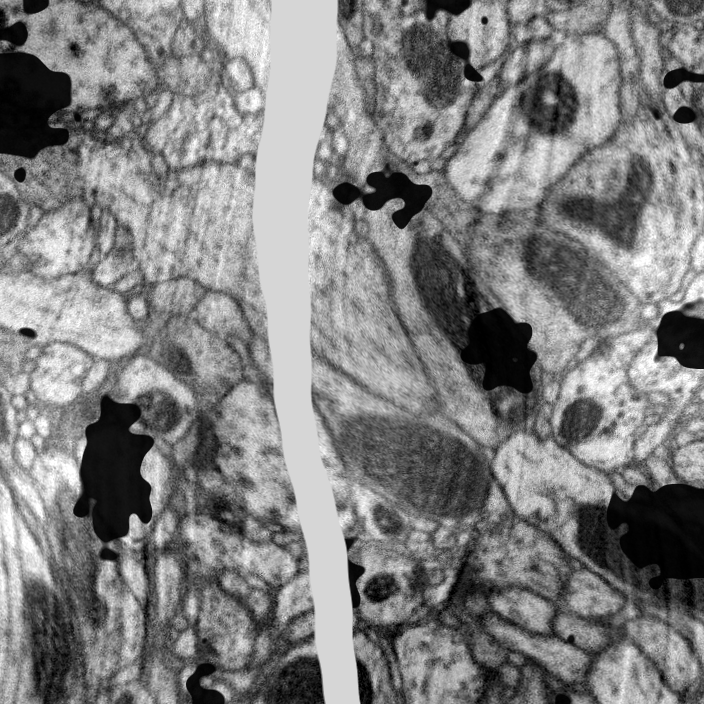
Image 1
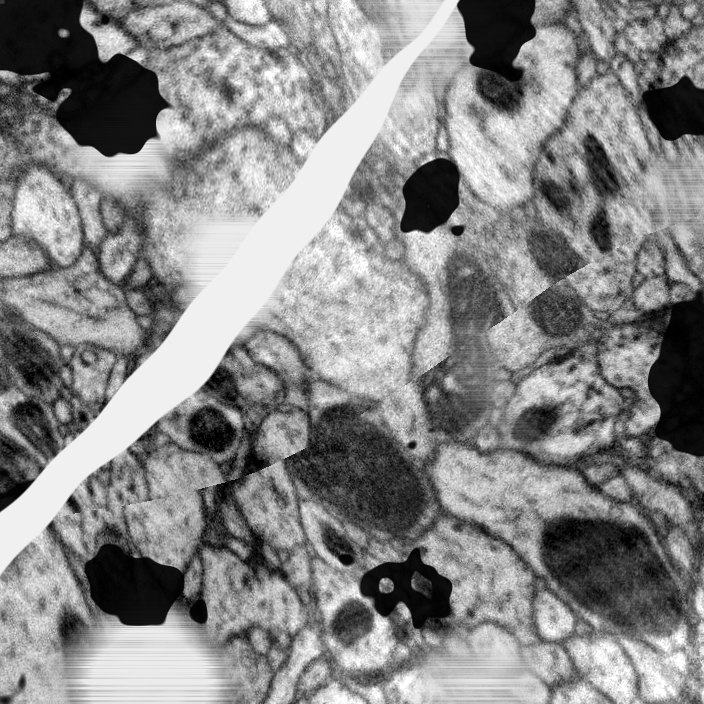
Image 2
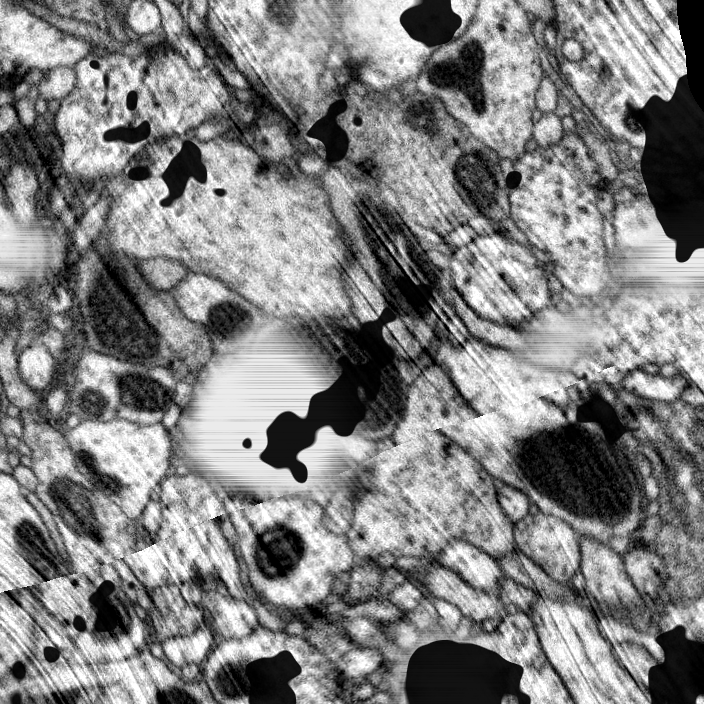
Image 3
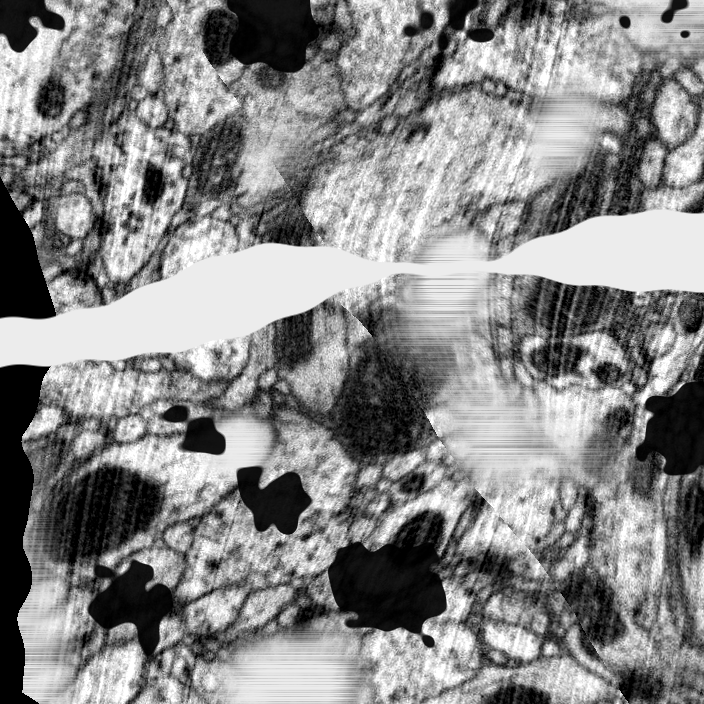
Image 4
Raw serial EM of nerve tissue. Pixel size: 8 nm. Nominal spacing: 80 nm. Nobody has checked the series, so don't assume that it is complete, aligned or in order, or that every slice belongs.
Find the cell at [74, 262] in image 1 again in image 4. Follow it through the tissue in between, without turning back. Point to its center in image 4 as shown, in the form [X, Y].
[684, 165]

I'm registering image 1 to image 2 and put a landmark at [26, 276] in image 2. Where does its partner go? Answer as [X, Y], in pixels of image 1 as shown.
[30, 278]

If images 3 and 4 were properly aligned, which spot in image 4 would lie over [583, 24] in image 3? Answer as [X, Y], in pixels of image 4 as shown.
[106, 9]

